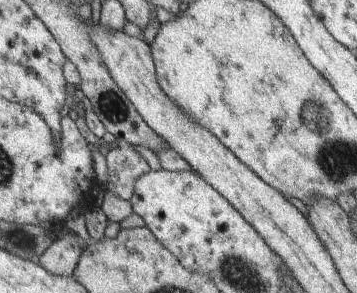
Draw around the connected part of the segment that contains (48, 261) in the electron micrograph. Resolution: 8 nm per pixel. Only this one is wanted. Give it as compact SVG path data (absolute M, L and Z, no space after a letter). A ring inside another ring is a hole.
M66 235L54 243L53 252L42 255L38 263L53 276L72 276L82 253L82 241Z

